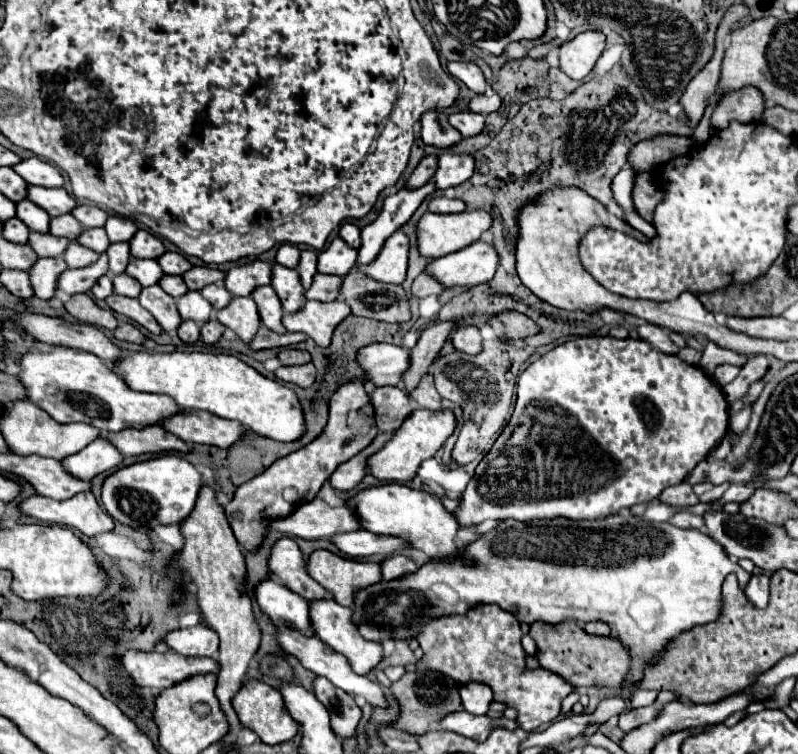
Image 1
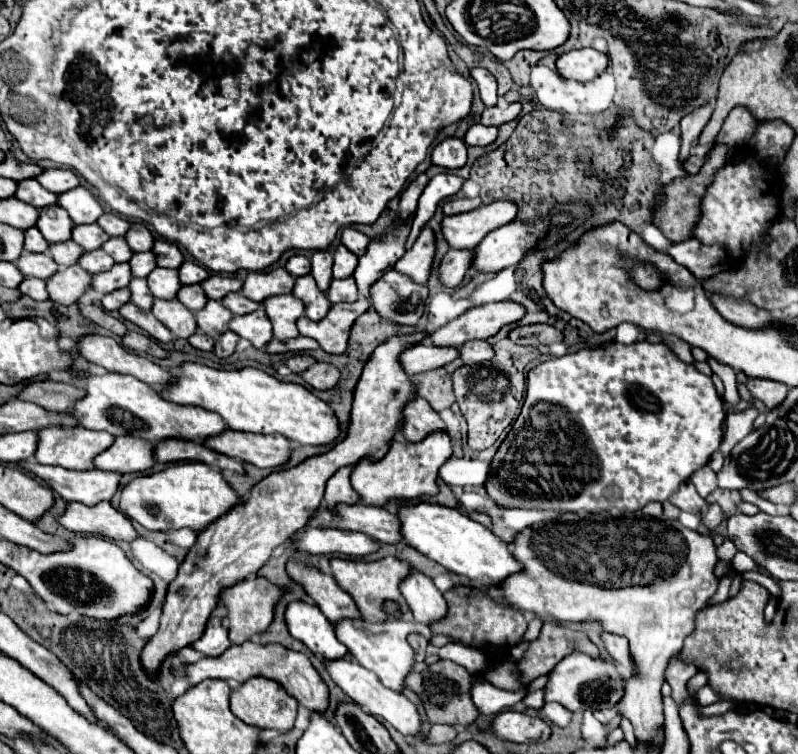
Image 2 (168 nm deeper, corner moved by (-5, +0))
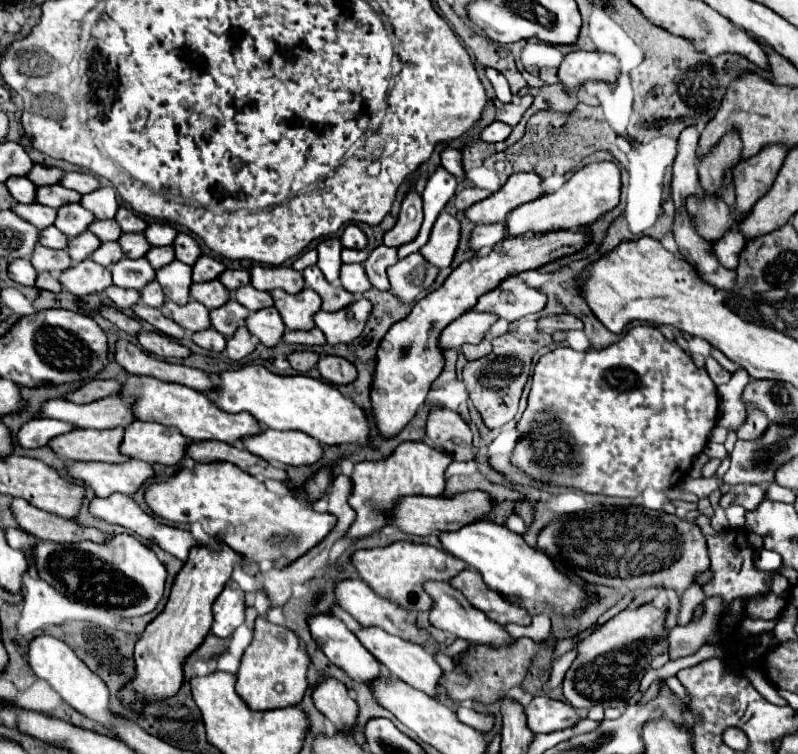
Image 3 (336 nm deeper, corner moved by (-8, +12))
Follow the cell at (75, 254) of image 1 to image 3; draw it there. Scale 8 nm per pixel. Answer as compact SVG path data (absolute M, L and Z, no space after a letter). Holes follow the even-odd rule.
M103 242L97 252L93 252L93 260L105 268L109 268L111 264L119 262L123 258L123 252L119 248L117 242Z

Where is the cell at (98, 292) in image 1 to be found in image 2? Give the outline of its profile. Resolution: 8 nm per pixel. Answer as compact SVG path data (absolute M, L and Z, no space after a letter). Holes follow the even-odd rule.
M122 288L122 290L118 290L118 292L110 292L110 294L106 294L106 296L102 298L102 306L104 306L104 310L108 310L108 312L120 310L120 306L124 306L124 304L128 304L128 302L130 302L130 290L128 290L128 288Z

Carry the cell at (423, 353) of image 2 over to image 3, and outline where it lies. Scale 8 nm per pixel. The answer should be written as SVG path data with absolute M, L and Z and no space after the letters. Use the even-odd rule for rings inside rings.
M467 312L453 320L449 326L443 328L439 336L439 348L461 348L465 342L469 344L479 344L489 330L491 324L497 322L497 316L493 314L477 314L477 312Z

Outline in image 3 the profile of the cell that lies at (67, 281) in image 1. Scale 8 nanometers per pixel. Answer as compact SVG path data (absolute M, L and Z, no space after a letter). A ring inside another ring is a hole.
M125 256L117 264L111 266L111 274L113 274L115 286L135 288L135 290L141 290L147 282L155 278L155 270L151 268L151 264L145 258L131 260Z

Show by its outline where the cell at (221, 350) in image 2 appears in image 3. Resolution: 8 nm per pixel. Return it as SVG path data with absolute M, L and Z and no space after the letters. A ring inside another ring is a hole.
M241 326L231 338L227 338L227 346L225 352L231 360L241 360L243 356L247 356L249 352L253 352L255 344L251 342L251 334L245 326Z

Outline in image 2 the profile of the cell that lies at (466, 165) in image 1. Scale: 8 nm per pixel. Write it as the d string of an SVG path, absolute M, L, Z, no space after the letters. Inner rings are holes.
M442 172L438 176L434 176L428 186L424 188L422 196L420 196L420 202L418 202L418 212L414 216L414 222L412 222L412 228L410 228L410 234L406 238L406 250L412 248L412 244L416 242L420 230L424 228L424 224L434 216L436 212L436 206L440 200L444 198L450 198L454 194L458 194L458 190L462 188L464 180L458 178L458 176L452 176L450 172Z

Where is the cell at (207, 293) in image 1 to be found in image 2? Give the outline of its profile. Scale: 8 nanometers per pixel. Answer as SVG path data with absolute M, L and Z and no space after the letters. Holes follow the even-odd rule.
M234 292L234 294L226 296L226 300L224 300L222 304L224 304L228 310L232 310L236 316L250 314L250 312L254 312L254 310L258 310L258 308L260 308L260 304L258 304L258 302L248 300L248 298L246 298L246 296L242 296L240 292Z

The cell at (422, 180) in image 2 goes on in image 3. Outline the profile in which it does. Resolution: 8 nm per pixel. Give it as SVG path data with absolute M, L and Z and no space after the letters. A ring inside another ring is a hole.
M411 188L401 202L401 212L399 212L395 226L389 232L385 232L383 244L399 248L401 244L413 240L421 228L421 220L423 220L421 196L417 194L415 188Z

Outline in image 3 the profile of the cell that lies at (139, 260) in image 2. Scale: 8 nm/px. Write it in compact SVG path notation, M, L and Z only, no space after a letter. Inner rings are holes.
M151 246L149 252L145 254L145 258L147 258L149 264L153 264L153 268L157 270L157 268L169 264L171 260L175 260L175 250L173 250L173 246L165 246L165 248Z

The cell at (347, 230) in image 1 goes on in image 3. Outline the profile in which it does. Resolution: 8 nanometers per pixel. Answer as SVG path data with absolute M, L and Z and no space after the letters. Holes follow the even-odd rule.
M349 224L347 228L345 228L345 232L343 232L343 236L341 236L341 244L345 246L345 248L357 248L357 250L363 250L363 248L367 248L367 236L365 236L365 232L359 228L359 226L355 226L355 224Z

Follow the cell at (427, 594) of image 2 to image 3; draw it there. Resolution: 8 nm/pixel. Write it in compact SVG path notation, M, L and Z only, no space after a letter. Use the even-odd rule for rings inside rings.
M427 580L427 582L423 584L423 588L425 588L425 592L431 596L431 600L433 600L433 606L431 606L431 610L429 610L429 622L431 622L435 628L445 630L445 632L451 632L451 634L455 634L457 638L463 638L463 640L467 640L467 642L471 642L471 644L507 646L507 644L513 642L501 624L487 620L487 616L485 616L481 610L473 608L473 606L465 600L465 596L463 596L461 592L457 592L449 582Z

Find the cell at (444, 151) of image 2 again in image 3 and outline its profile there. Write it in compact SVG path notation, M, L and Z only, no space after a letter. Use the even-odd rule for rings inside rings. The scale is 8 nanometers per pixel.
M445 146L441 152L441 164L447 168L451 174L455 174L459 180L463 178L463 168L461 168L461 150Z

